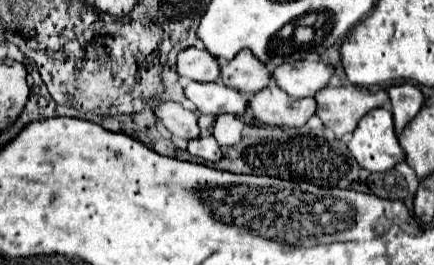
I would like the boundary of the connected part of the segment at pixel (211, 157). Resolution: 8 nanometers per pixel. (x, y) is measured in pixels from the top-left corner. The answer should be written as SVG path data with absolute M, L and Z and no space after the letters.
M203 135L201 139L189 141L187 151L189 151L193 157L199 157L199 159L205 161L205 163L217 163L217 159L223 157L217 141L215 141L211 135Z

